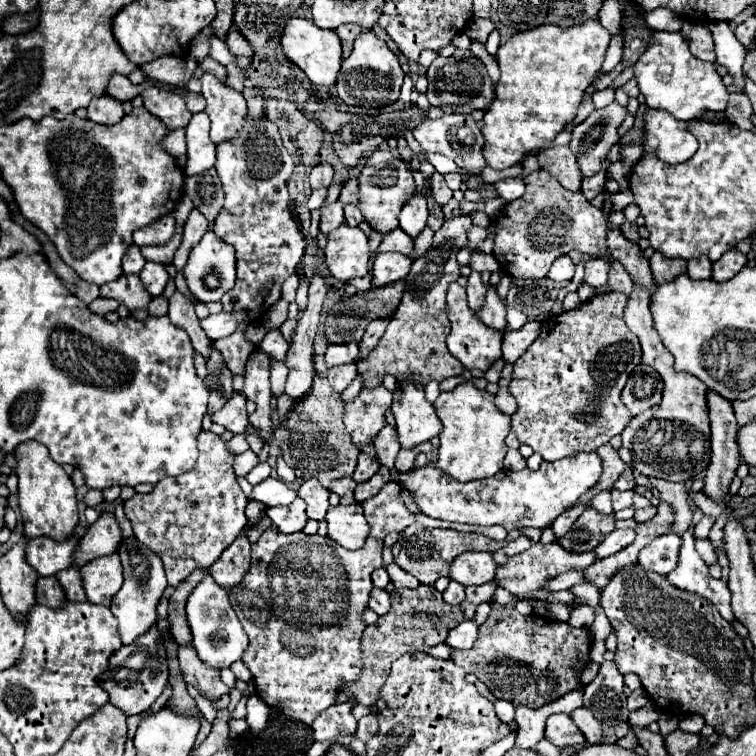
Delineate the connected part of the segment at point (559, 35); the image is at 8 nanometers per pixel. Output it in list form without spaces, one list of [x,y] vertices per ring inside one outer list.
[[[590,19],[568,29],[540,25],[512,35],[498,49],[496,59],[502,77],[496,97],[484,115],[486,127],[482,129],[486,137],[484,157],[492,169],[502,171],[516,165],[530,149],[548,145],[576,117],[584,91],[600,71],[608,43],[610,33],[598,19]]]

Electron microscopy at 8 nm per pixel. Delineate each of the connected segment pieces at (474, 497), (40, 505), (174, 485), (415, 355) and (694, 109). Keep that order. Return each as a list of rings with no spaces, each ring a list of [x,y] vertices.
[[[576,453],[572,457],[560,461],[542,461],[538,471],[522,469],[508,471],[502,469],[494,477],[480,481],[456,481],[440,469],[424,465],[414,467],[408,473],[398,473],[396,483],[410,491],[418,511],[444,519],[450,523],[468,523],[468,525],[502,525],[506,531],[522,529],[522,527],[548,527],[552,521],[562,515],[568,507],[576,503],[576,499],[586,493],[602,475],[602,461],[592,453]]]
[[[28,441],[22,443],[16,449],[16,475],[20,479],[18,483],[18,499],[20,499],[20,513],[22,513],[22,525],[24,525],[24,535],[28,539],[36,539],[36,537],[50,537],[54,541],[66,541],[68,537],[74,535],[74,529],[78,525],[78,509],[76,509],[76,489],[70,481],[70,477],[64,473],[64,469],[52,461],[48,449],[36,441]]]
[[[200,431],[200,435],[198,435],[198,461],[196,461],[194,469],[190,469],[188,473],[182,473],[180,477],[166,477],[164,481],[158,481],[154,485],[154,491],[148,495],[136,493],[132,499],[124,501],[124,513],[134,527],[136,539],[140,543],[144,543],[148,549],[152,549],[164,563],[168,587],[158,603],[158,617],[160,619],[164,619],[168,615],[168,601],[170,601],[170,595],[174,593],[174,589],[194,569],[208,569],[220,557],[220,553],[228,545],[232,545],[232,541],[242,533],[242,529],[248,523],[248,519],[244,515],[248,499],[236,483],[232,463],[234,463],[234,455],[228,451],[226,443],[218,435],[214,435],[212,431]]]
[[[468,215],[444,221],[442,229],[434,235],[430,249],[412,263],[412,269],[404,279],[406,291],[400,307],[396,309],[392,321],[380,337],[378,347],[370,353],[368,359],[360,361],[360,375],[364,375],[364,387],[380,385],[386,373],[392,373],[396,379],[414,379],[422,385],[432,379],[444,381],[448,377],[460,377],[464,373],[460,361],[456,361],[456,357],[452,357],[446,347],[450,321],[444,313],[444,299],[448,285],[460,277],[456,253],[462,245],[466,245],[466,231],[470,225],[472,221]]]
[[[652,31],[646,51],[634,65],[634,79],[638,81],[640,93],[644,95],[648,109],[660,109],[684,121],[700,117],[704,109],[716,113],[726,111],[726,85],[722,83],[712,63],[700,61],[690,53],[688,43],[682,39],[680,33]]]

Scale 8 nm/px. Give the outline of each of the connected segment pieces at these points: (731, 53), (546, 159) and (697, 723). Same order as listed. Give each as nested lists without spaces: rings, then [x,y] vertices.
[[[714,21],[710,23],[710,31],[714,37],[714,51],[716,51],[716,63],[726,65],[730,75],[734,77],[734,85],[744,91],[746,81],[742,75],[742,65],[744,65],[744,47],[738,43],[734,33],[730,31],[726,21]]]
[[[568,147],[542,149],[538,153],[538,163],[540,163],[540,169],[552,173],[552,177],[556,177],[562,183],[562,187],[574,193],[580,191],[582,173],[580,173],[574,153]]]
[[[686,715],[686,717],[680,719],[680,729],[684,729],[684,731],[700,733],[702,727],[704,727],[704,717],[702,715]]]

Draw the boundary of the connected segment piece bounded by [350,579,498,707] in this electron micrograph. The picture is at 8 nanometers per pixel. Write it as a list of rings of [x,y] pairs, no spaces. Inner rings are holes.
[[[496,579],[478,587],[472,585],[466,589],[466,599],[456,607],[444,603],[442,595],[434,589],[434,585],[420,585],[418,589],[394,589],[392,609],[384,617],[378,617],[374,625],[368,625],[364,629],[364,635],[362,635],[364,669],[362,669],[360,681],[350,685],[350,691],[354,693],[352,701],[372,707],[380,699],[380,689],[384,687],[388,679],[390,665],[398,657],[410,651],[428,651],[430,647],[442,643],[450,629],[454,629],[460,621],[474,617],[474,611],[480,603],[492,601],[496,587],[498,587]]]

